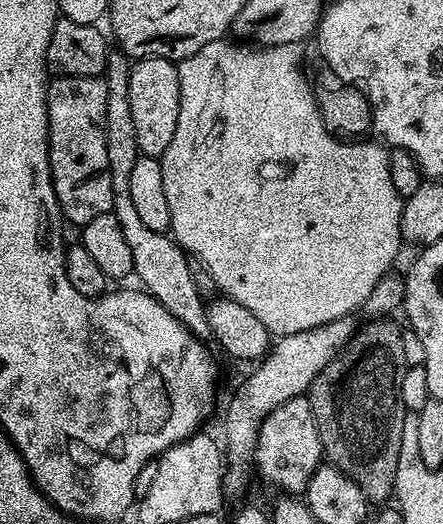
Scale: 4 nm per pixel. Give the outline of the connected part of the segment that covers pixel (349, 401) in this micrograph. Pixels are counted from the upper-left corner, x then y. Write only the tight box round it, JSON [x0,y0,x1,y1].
[308,317,407,504]

